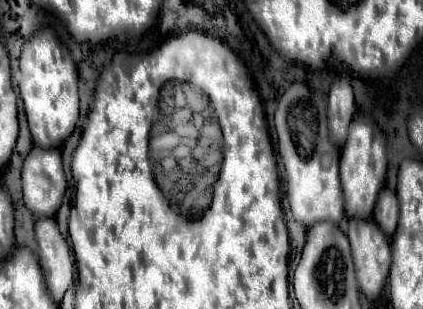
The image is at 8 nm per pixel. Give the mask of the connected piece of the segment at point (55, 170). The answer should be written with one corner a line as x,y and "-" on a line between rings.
32,147
22,169
24,203
36,217
56,215
66,191
66,177
58,149

